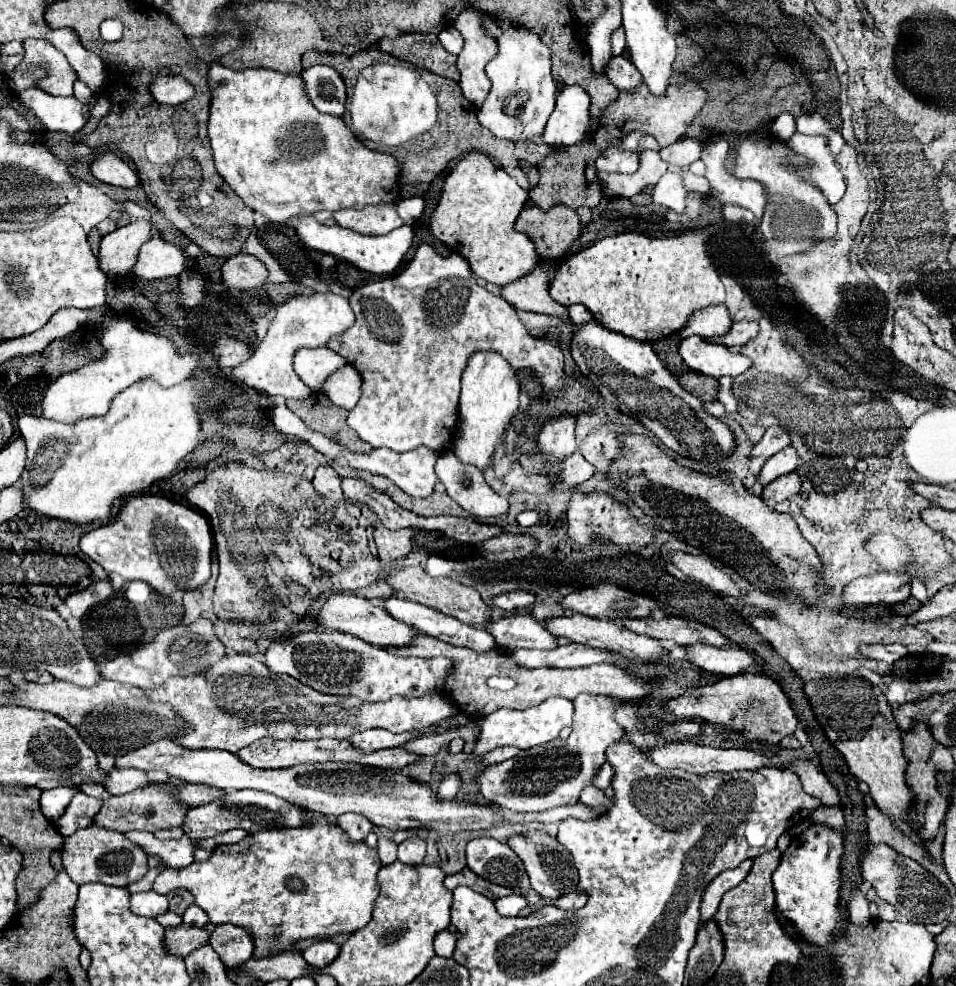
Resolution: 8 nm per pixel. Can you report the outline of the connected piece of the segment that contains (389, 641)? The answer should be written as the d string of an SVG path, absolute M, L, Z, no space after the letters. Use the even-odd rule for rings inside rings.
M332 594L318 614L318 626L328 628L328 630L348 632L348 634L354 634L354 636L366 640L368 644L384 646L384 648L408 646L410 640L414 640L420 634L414 630L414 626L406 626L406 622L398 622L392 614L386 614L386 610L382 606L370 602L362 596L354 596L354 594Z

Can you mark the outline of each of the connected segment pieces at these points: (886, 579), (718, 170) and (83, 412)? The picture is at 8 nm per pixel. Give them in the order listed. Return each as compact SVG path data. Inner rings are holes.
M880 572L870 578L858 578L844 588L844 604L896 604L910 596L910 582L906 572L888 574Z
M726 140L704 144L702 162L706 164L706 178L710 180L710 196L722 204L736 204L752 210L756 218L762 218L766 206L766 190L754 180L738 180L726 172L724 148L730 148Z
M102 314L94 320L94 324L100 328L98 338L102 346L106 348L104 358L94 360L76 372L62 374L60 378L56 378L48 386L46 396L42 400L42 418L74 424L82 418L104 416L110 410L110 402L114 400L114 396L126 390L128 386L132 386L134 382L152 378L160 386L168 388L192 376L194 368L200 362L200 356L196 354L180 356L168 338L142 332L136 326L132 326L130 320Z

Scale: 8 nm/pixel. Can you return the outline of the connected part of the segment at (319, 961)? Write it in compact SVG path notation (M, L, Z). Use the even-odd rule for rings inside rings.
M322 940L322 942L316 942L310 948L306 948L302 956L310 966L324 968L338 956L338 952L340 952L338 944L334 944L332 940Z

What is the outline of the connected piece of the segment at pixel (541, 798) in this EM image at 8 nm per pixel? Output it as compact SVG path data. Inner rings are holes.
M580 694L574 700L572 728L574 732L568 740L554 740L524 750L506 762L486 768L478 778L480 794L512 812L542 812L578 802L580 792L592 784L598 770L606 762L608 746L620 742L624 730L614 720L614 700L594 694Z

